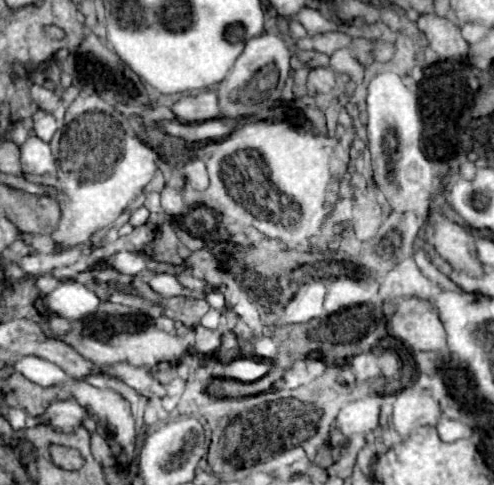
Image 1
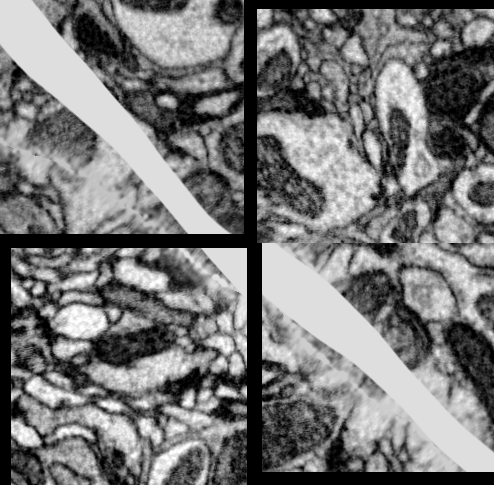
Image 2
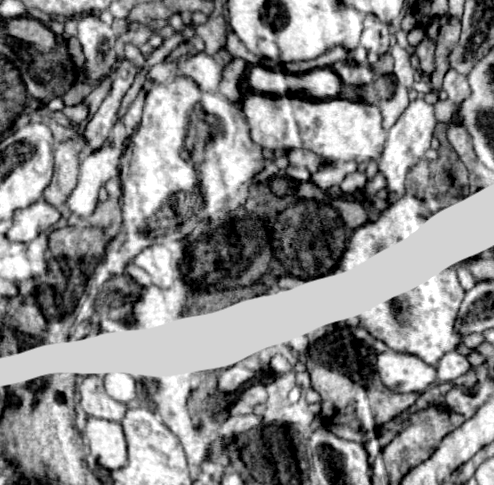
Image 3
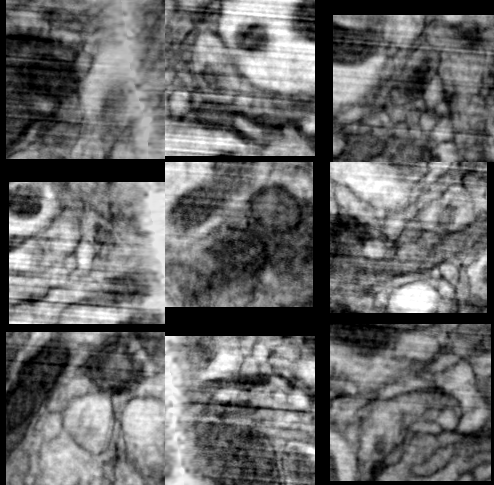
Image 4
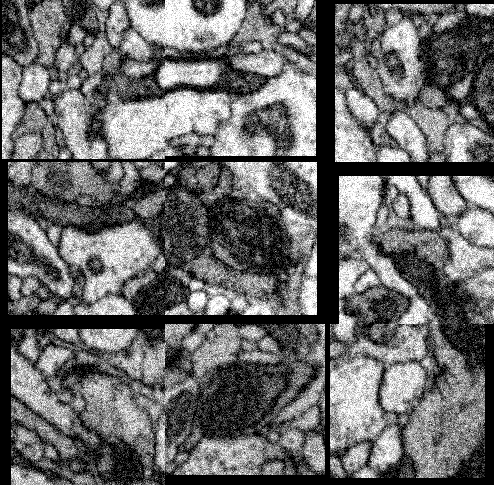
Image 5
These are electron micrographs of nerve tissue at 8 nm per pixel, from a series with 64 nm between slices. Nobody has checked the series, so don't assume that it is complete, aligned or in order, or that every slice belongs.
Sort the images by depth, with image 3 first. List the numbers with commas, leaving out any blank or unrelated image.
3, 5, 4, 2, 1

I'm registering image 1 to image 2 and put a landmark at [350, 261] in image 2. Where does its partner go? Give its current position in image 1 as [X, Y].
[327, 297]

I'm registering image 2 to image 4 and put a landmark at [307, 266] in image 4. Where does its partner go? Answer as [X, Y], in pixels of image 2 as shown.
[184, 288]

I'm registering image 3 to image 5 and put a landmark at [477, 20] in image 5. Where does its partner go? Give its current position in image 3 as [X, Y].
[18, 24]

